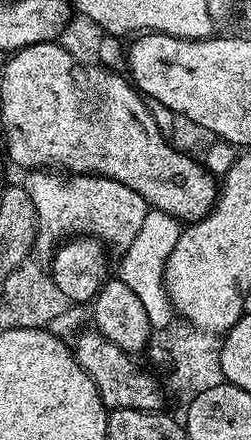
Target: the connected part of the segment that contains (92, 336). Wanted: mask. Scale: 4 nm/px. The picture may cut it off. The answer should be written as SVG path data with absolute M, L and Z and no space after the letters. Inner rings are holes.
M94 330L80 331L73 340L73 351L77 362L93 378L93 386L97 386L97 394L101 394L101 402L108 410L112 408L128 408L142 412L162 413L164 389L138 364L136 357L121 346L113 346L109 338Z

